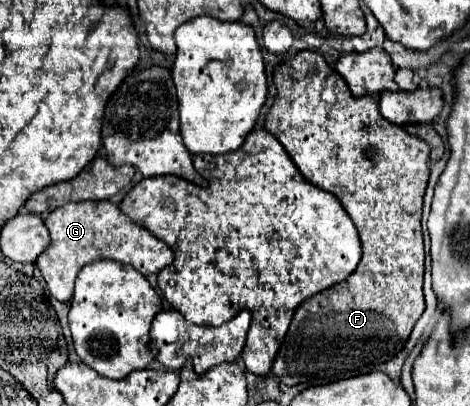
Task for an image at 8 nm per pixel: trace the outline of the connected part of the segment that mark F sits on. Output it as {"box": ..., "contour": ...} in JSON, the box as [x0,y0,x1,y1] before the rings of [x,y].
{"box":[265,50,427,388],"contour":[[[303,50],[285,60],[277,66],[273,80],[277,98],[265,118],[265,130],[285,146],[287,154],[307,182],[335,194],[341,200],[359,230],[362,245],[361,262],[355,274],[341,284],[315,294],[295,310],[285,340],[273,360],[271,376],[275,380],[285,386],[303,384],[303,388],[307,388],[313,384],[327,384],[339,378],[365,374],[391,360],[405,346],[415,322],[423,314],[425,252],[421,208],[427,188],[427,142],[407,134],[401,126],[385,122],[379,114],[379,102],[375,96],[353,98],[345,80],[317,52]]]}

